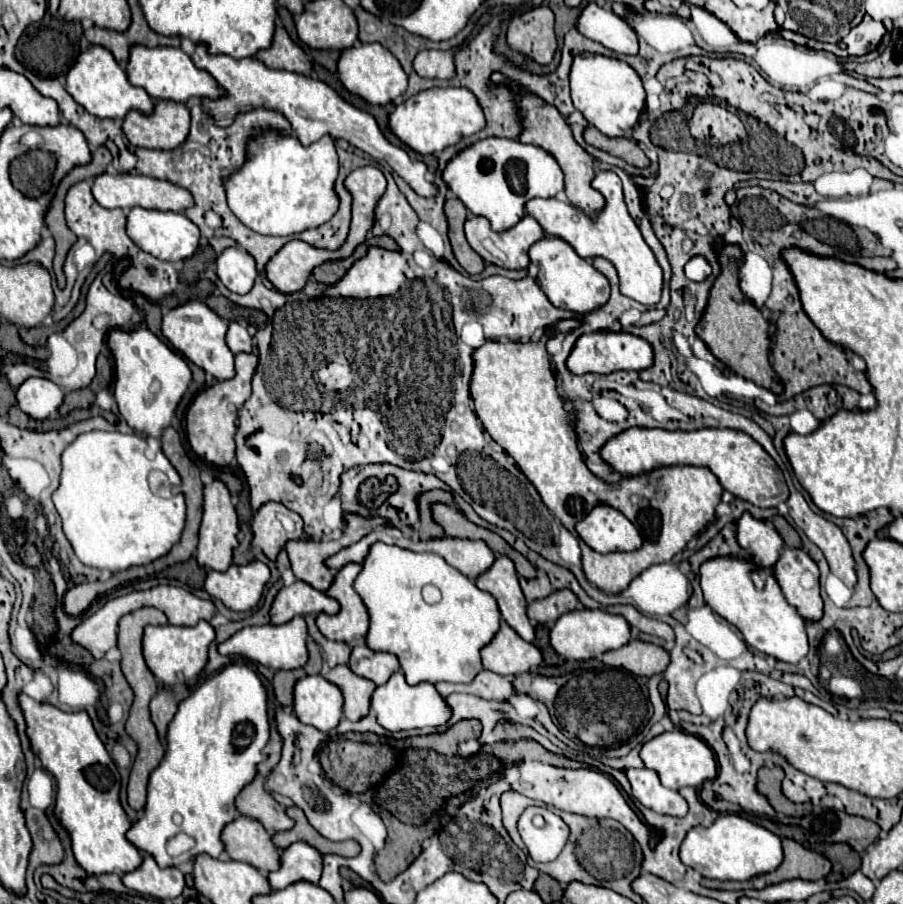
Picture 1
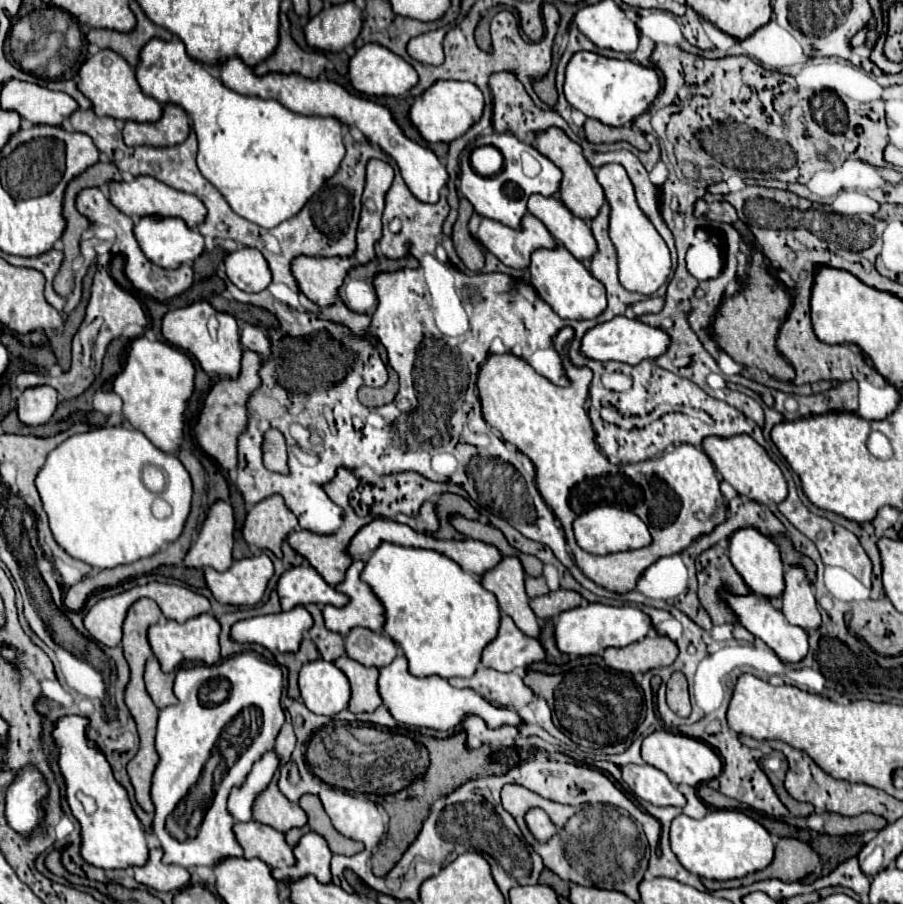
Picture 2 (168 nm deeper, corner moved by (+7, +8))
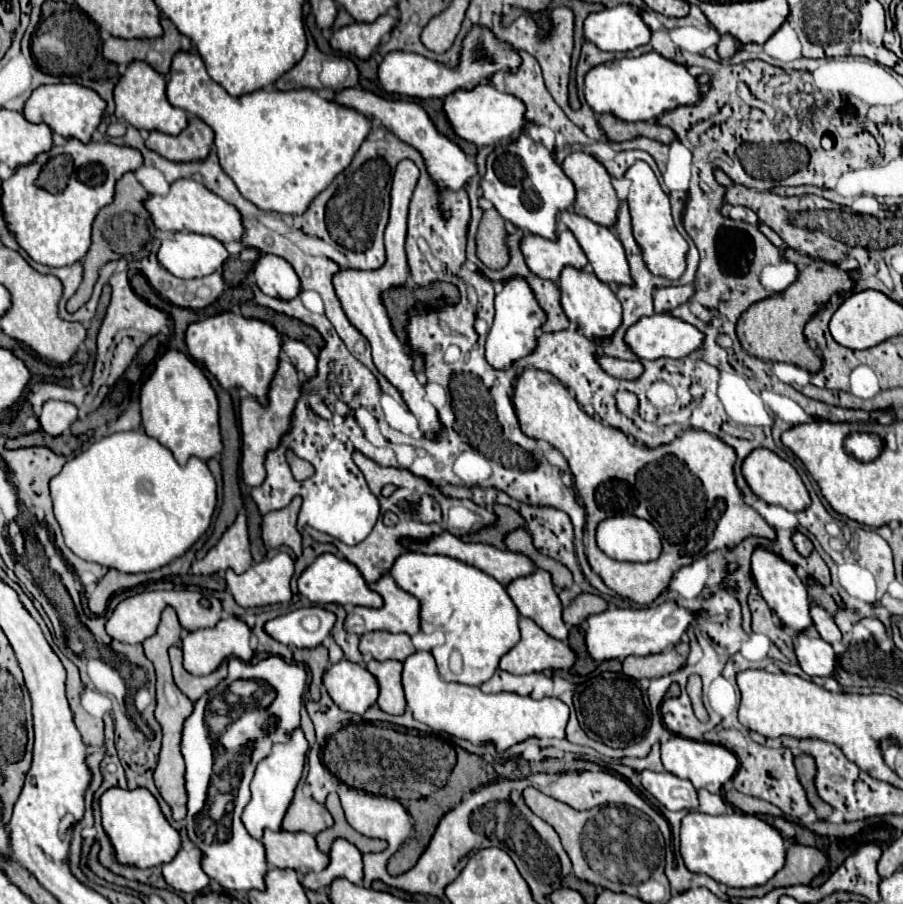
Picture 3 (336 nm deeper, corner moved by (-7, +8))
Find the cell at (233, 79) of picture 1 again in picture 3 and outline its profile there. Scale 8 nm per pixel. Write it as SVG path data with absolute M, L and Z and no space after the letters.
M348 87L348 89L338 91L334 95L334 103L350 107L350 109L356 109L358 113L362 113L368 119L380 119L380 123L390 133L394 133L396 137L400 137L400 141L404 141L404 143L412 145L416 151L420 151L420 155L424 157L426 173L428 173L428 177L432 179L432 183L436 185L438 191L444 191L444 189L458 191L458 189L462 189L466 185L466 181L472 175L476 175L474 161L468 161L464 151L456 143L448 141L444 135L440 135L436 131L436 127L432 125L430 117L426 115L426 111L420 105L410 103L410 101L390 101L390 99L378 97L378 95L370 93L370 91L364 91L360 87Z

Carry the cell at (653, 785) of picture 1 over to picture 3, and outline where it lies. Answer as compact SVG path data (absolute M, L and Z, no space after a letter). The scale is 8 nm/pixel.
M642 771L640 781L648 793L652 793L666 809L698 809L696 789L688 779L680 779L668 771Z

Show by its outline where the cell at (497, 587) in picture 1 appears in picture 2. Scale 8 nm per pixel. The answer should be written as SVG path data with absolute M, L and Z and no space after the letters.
M504 557L500 565L482 575L480 583L484 589L496 595L502 613L510 615L518 629L528 637L540 635L540 625L530 609L530 599L524 589L524 567L516 557Z

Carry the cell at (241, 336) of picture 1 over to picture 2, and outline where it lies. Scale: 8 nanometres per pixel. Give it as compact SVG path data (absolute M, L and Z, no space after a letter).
M252 325L242 327L242 345L246 349L252 349L252 351L262 353L262 355L270 353L270 339L260 329L256 329Z

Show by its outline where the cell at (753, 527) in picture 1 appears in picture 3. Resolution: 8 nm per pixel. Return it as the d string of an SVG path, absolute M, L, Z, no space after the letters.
M756 545L754 553L752 553L752 575L754 575L754 583L760 591L760 595L764 597L768 607L772 611L776 611L776 615L780 617L780 621L786 627L792 627L794 631L804 631L812 625L810 611L808 611L810 597L806 593L806 587L800 581L800 577L796 575L794 565L790 565L780 553L774 553L764 545Z

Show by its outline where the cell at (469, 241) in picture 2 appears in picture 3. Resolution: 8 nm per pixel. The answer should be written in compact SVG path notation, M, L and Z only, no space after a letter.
M488 209L482 215L476 235L476 255L488 269L502 269L508 263L506 229L496 209Z

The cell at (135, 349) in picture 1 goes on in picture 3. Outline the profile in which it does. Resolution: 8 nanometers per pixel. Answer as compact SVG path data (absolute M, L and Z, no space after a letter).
M166 349L156 359L150 377L140 387L140 413L146 433L168 447L180 465L188 457L208 461L222 451L216 393L200 365L182 351Z

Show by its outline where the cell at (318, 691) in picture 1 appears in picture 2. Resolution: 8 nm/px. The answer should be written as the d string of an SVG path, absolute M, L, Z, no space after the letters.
M324 659L304 663L298 683L304 705L316 715L336 715L348 707L350 681L334 663Z

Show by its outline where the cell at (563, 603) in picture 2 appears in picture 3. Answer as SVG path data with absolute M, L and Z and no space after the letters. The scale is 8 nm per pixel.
M580 593L568 607L564 607L564 623L566 625L580 625L588 615L602 613L606 609L606 601L600 595L592 593Z

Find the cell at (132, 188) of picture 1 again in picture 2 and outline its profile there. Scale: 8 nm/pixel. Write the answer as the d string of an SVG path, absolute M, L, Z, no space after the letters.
M136 177L132 183L126 181L112 181L108 185L110 189L110 203L120 209L124 215L128 217L150 217L150 215L158 215L158 217L178 217L182 219L190 229L196 229L200 223L204 223L206 219L206 207L204 203L190 193L182 193L154 177Z

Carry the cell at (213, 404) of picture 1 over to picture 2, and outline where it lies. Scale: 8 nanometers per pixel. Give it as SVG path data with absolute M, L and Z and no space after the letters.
M246 349L244 351L244 357L242 357L242 373L238 379L230 381L230 379L224 379L224 381L218 381L210 393L206 395L206 405L204 405L204 411L194 427L194 433L196 433L196 439L200 443L200 447L210 455L214 457L226 471L232 471L236 469L238 465L238 437L248 429L248 397L262 385L262 379L260 379L260 367L262 367L262 361L260 361L260 355Z

